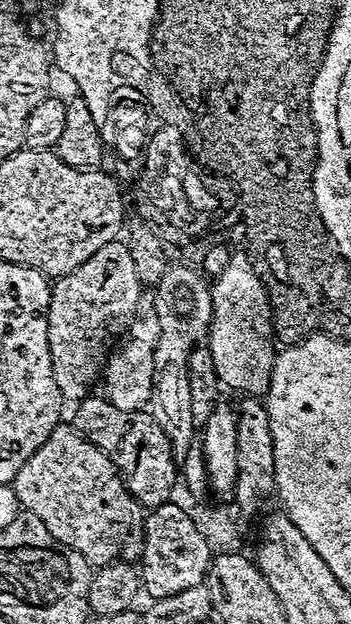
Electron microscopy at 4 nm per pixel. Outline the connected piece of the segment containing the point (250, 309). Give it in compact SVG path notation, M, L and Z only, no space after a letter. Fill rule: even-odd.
M231 255L228 266L224 266L224 270L213 281L214 317L210 323L208 347L212 354L212 366L216 366L216 374L225 387L227 384L230 388L239 388L239 393L262 398L265 397L267 390L270 388L270 375L276 355L273 340L275 337L272 335L270 294L266 291L266 287L262 285L260 277L250 267L249 255L241 255Z

